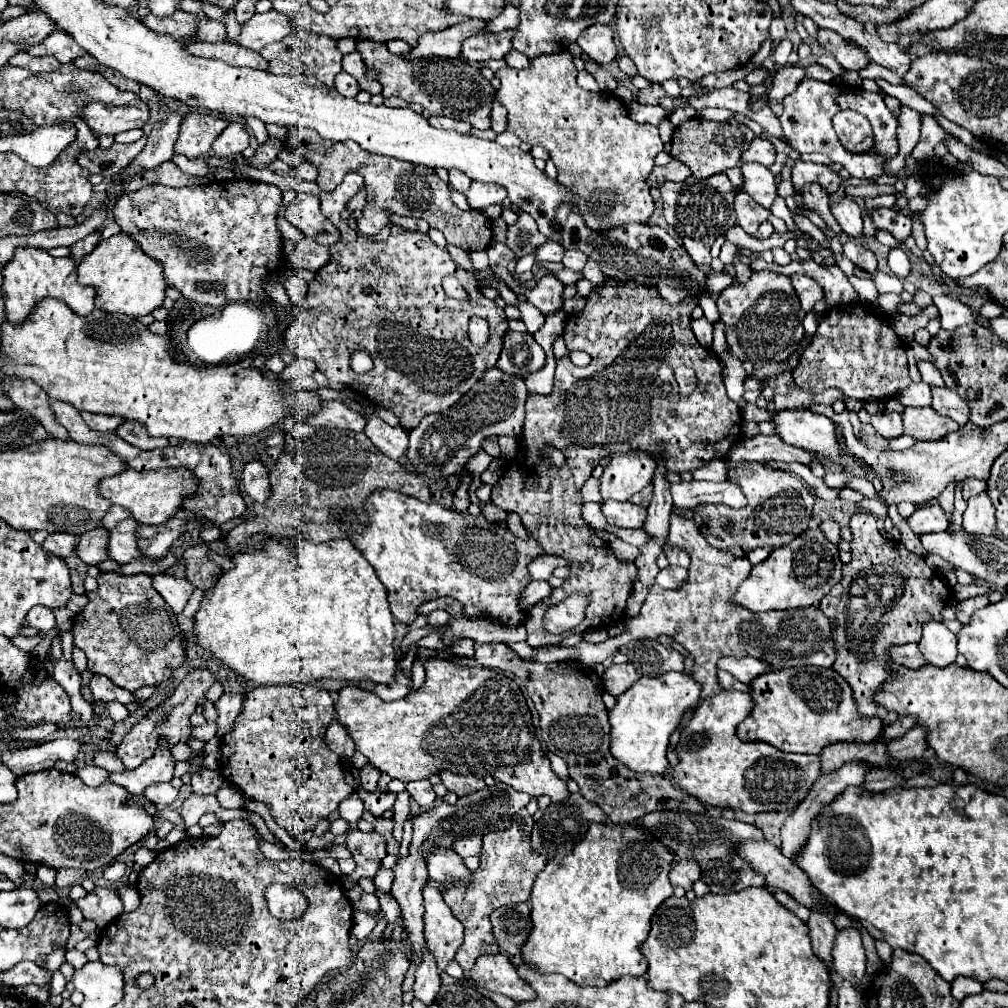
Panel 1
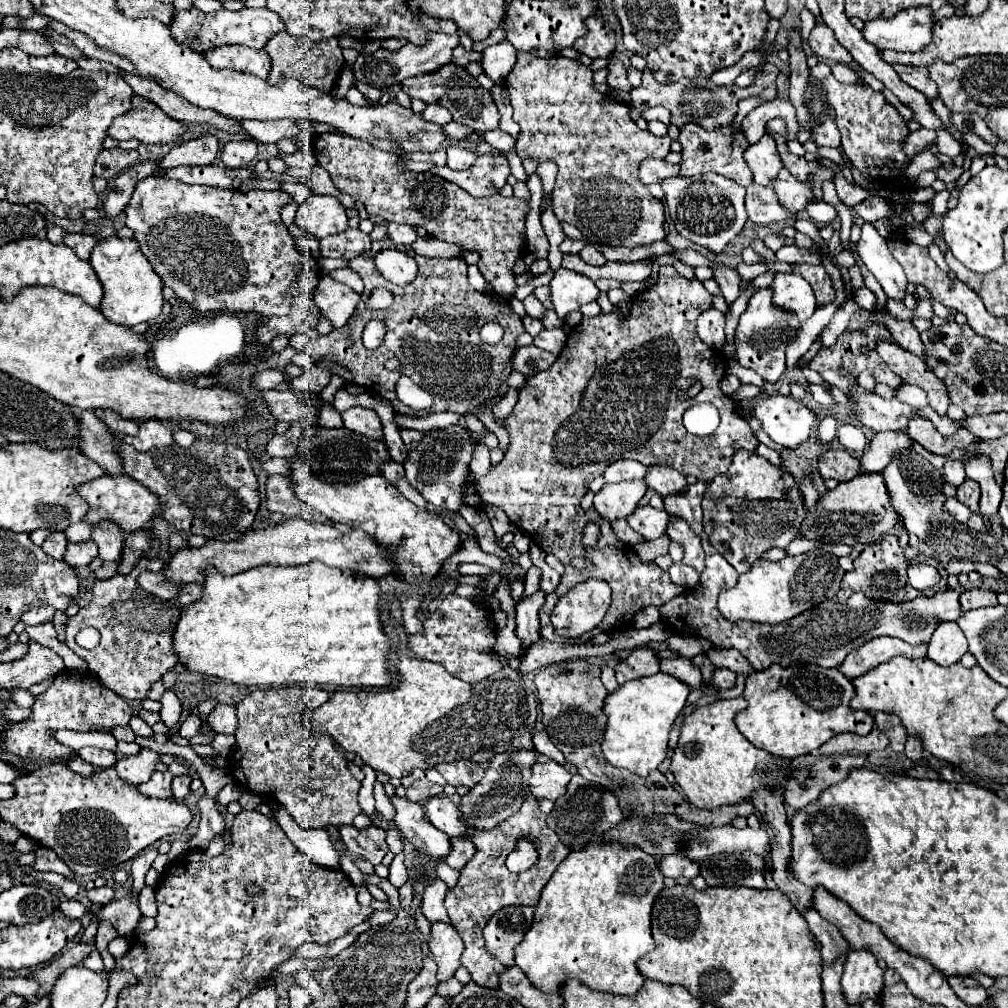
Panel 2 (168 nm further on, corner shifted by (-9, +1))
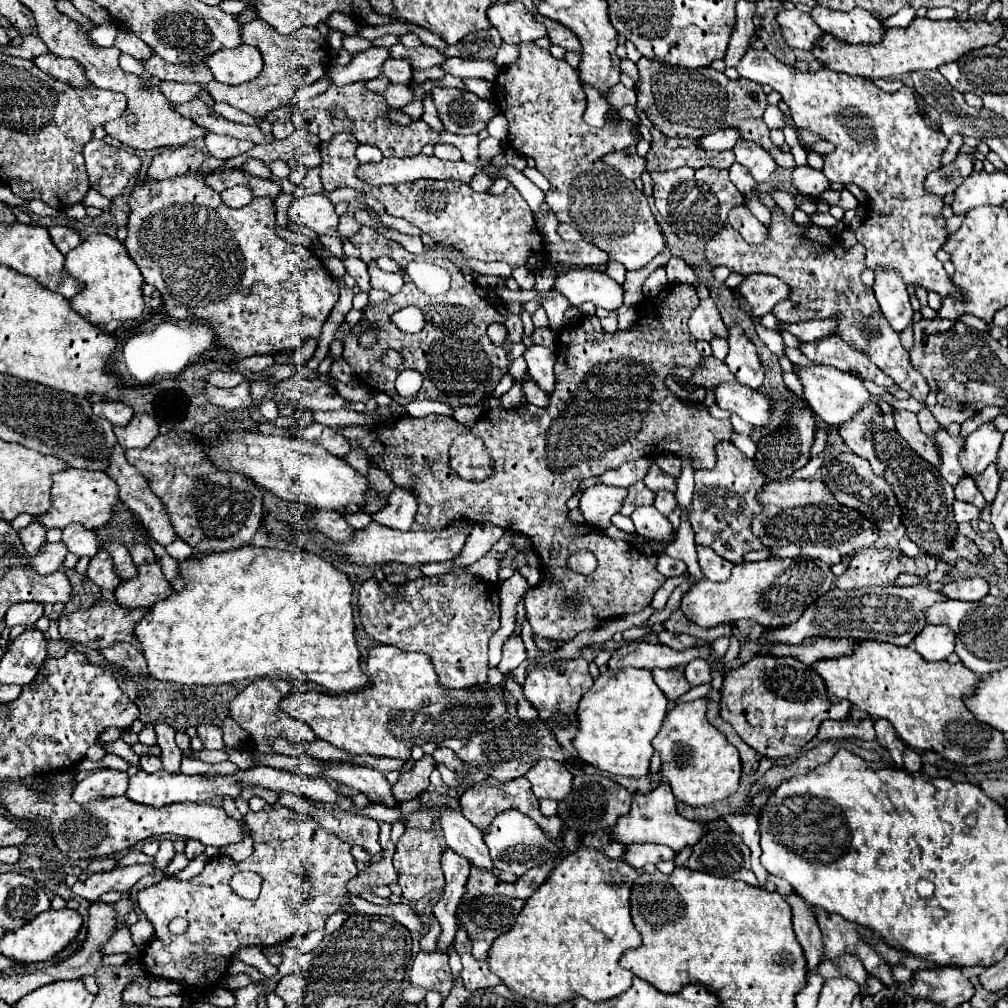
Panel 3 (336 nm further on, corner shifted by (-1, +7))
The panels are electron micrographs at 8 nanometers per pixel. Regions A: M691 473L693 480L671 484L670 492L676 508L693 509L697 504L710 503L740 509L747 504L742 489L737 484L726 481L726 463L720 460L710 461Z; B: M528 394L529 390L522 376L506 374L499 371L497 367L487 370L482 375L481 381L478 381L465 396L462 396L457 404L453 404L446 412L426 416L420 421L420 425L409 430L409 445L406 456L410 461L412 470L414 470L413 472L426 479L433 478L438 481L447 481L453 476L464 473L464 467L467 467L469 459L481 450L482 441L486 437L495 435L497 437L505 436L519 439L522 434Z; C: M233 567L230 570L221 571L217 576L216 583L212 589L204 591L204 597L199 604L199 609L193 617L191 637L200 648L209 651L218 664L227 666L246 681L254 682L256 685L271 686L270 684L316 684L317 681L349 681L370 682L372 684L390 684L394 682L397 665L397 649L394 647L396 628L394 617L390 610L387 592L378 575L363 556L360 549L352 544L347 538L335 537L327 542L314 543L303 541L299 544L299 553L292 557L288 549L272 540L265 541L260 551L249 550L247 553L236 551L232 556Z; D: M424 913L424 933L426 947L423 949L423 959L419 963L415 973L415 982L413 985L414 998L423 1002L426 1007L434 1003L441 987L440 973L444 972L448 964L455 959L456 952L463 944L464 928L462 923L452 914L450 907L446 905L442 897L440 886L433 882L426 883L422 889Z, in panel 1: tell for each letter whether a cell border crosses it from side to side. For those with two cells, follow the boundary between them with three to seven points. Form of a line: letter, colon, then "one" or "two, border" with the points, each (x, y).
A: two, border (693, 479), (715, 482), (725, 481)
B: one
C: one
D: two, border (426, 946), (433, 956), (439, 973)

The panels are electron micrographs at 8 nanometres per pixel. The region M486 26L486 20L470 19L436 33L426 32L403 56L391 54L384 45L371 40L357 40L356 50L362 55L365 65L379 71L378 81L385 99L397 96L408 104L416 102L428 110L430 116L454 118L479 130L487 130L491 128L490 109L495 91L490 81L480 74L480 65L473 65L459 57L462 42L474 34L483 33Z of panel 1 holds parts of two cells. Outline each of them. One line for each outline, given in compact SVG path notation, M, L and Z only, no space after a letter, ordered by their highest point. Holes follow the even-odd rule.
M470 19L436 33L426 32L418 37L418 42L402 57L407 61L430 57L438 59L459 57L462 42L474 34L483 33L486 26L486 20Z
M357 40L356 50L362 55L365 65L379 71L378 81L385 99L397 96L408 104L416 102L428 110L430 116L454 118L479 130L491 128L490 109L495 100L495 91L490 81L480 74L480 65L466 62L462 57L430 57L407 61L402 56L391 54L384 45L371 40Z

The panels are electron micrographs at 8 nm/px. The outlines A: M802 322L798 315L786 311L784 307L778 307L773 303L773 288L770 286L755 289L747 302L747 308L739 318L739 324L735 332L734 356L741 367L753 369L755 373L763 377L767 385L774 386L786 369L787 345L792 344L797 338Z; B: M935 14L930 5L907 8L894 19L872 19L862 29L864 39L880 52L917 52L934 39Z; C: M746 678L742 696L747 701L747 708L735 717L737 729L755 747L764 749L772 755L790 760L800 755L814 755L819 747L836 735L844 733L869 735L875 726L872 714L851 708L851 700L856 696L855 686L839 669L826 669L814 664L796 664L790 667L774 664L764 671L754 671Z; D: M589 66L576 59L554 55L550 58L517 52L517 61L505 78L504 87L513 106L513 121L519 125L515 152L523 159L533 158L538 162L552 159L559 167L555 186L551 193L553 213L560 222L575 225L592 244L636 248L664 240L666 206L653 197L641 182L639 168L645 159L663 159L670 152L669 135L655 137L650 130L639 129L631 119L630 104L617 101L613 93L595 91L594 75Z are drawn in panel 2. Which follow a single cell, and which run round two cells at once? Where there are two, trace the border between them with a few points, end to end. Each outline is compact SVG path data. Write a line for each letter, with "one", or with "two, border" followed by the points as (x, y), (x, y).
A: one
B: one
C: one
D: one

